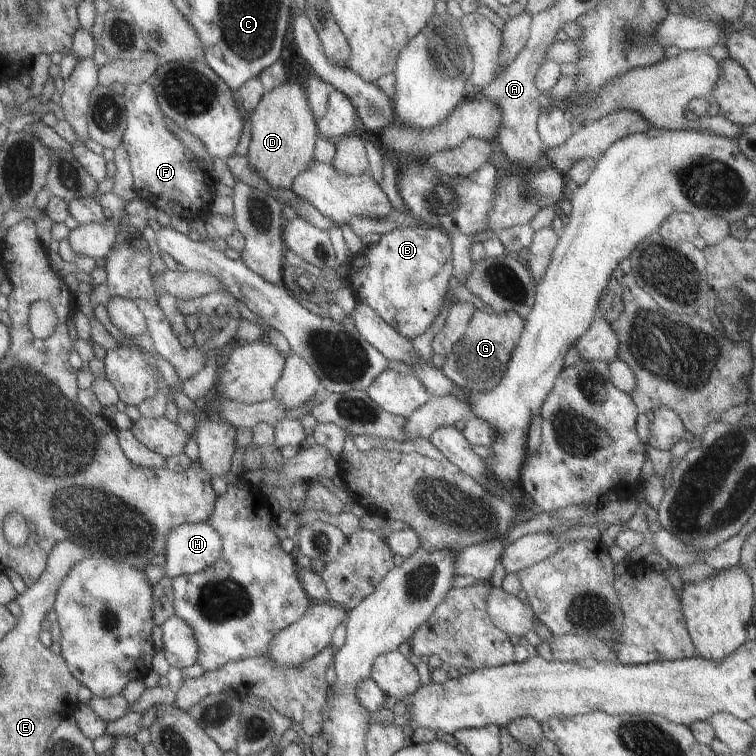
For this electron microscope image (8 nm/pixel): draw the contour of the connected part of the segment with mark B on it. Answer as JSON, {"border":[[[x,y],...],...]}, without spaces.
{"border":[[[396,227],[384,233],[376,244],[365,246],[364,251],[352,257],[344,272],[358,303],[366,303],[373,308],[386,324],[407,339],[420,336],[434,324],[454,283],[450,279],[453,275],[450,235],[438,227]]]}

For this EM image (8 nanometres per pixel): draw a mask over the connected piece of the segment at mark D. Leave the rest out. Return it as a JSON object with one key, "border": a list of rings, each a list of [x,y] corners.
{"border":[[[287,81],[267,93],[254,108],[251,118],[251,140],[248,164],[270,186],[290,189],[293,181],[314,160],[317,124],[312,116],[306,94],[296,82]]]}

